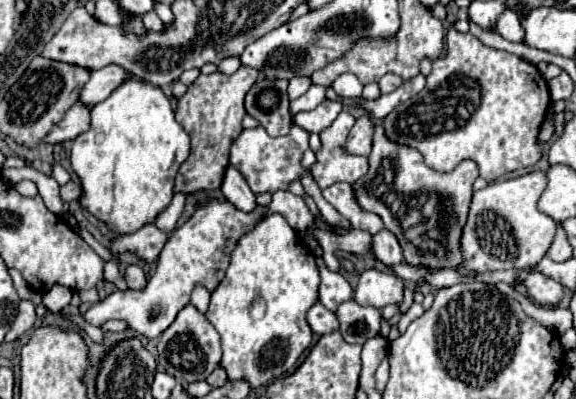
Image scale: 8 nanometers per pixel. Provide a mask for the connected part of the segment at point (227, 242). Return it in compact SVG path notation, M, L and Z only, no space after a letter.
M212 200L206 206L200 206L182 228L176 228L170 234L170 240L160 252L156 272L144 290L118 290L90 306L82 318L92 326L102 326L110 318L126 320L130 328L148 340L158 338L174 322L176 314L190 302L190 292L196 284L204 284L212 292L216 290L230 264L230 252L234 250L238 238L252 230L262 220L264 212L266 208L258 206L254 212L246 214L236 210L226 200Z

